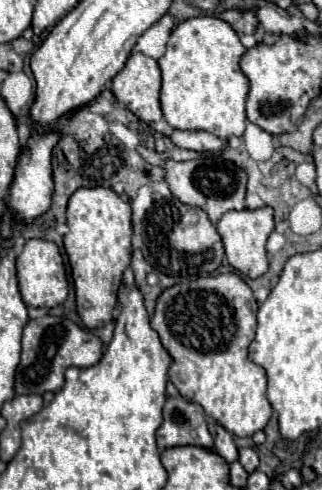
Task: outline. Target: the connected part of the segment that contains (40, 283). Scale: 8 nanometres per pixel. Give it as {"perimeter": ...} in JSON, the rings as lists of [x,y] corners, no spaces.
{"perimeter":[[[38,238],[26,240],[20,256],[16,258],[16,276],[18,276],[20,294],[22,294],[22,300],[26,306],[54,308],[54,306],[62,304],[68,296],[68,280],[66,280],[62,256],[54,242],[38,240]]]}

